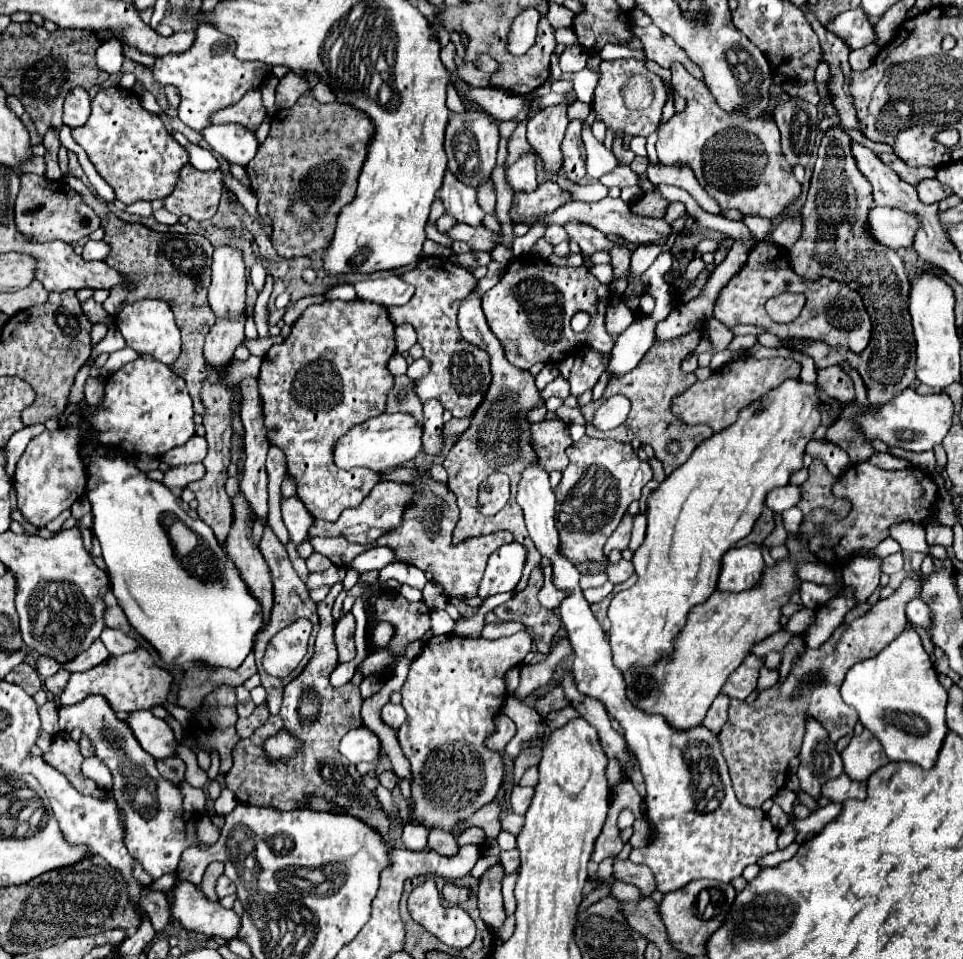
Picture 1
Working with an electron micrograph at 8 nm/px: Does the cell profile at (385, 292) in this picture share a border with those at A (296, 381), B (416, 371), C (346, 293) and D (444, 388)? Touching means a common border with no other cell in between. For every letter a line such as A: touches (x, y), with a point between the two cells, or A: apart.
A: touches (373, 302)
B: apart
C: touches (356, 292)
D: touches (410, 297)

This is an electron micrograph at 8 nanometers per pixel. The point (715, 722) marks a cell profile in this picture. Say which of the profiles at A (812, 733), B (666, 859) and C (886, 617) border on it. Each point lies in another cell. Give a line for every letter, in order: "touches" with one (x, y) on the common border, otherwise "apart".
A: apart
B: touches (709, 729)
C: touches (727, 717)

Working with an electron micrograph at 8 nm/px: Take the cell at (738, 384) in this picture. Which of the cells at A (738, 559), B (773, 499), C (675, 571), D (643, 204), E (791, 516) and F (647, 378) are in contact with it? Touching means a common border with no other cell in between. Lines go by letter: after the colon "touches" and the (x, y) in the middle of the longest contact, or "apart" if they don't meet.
A: apart
B: apart
C: touches (748, 405)
D: apart
E: apart
F: touches (682, 419)

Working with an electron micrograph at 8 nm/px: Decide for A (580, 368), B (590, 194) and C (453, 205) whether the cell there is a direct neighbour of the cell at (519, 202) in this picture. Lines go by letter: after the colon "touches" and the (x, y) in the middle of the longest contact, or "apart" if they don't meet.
A: apart
B: touches (563, 190)
C: apart

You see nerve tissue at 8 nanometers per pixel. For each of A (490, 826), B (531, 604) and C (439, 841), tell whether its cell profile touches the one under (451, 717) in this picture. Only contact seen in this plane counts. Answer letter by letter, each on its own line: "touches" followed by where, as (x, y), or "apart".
A: touches (472, 814)
B: touches (531, 635)
C: touches (442, 828)

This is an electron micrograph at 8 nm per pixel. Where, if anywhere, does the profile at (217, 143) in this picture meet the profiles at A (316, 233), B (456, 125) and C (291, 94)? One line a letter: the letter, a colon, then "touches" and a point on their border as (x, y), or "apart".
A: touches (253, 156)
B: apart
C: apart

